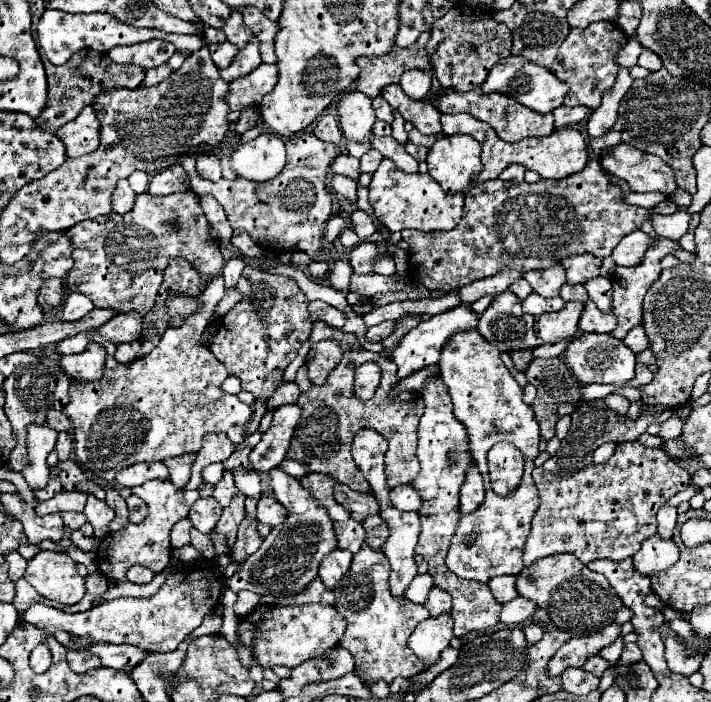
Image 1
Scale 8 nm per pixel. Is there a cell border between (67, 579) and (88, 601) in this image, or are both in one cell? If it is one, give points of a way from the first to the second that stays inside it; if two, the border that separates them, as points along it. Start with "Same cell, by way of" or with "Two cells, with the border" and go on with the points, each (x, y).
Two cells, with the border (44, 599), (53, 600), (65, 605), (72, 605), (76, 602), (80, 602), (80, 600), (84, 598), (86, 593), (85, 579)

